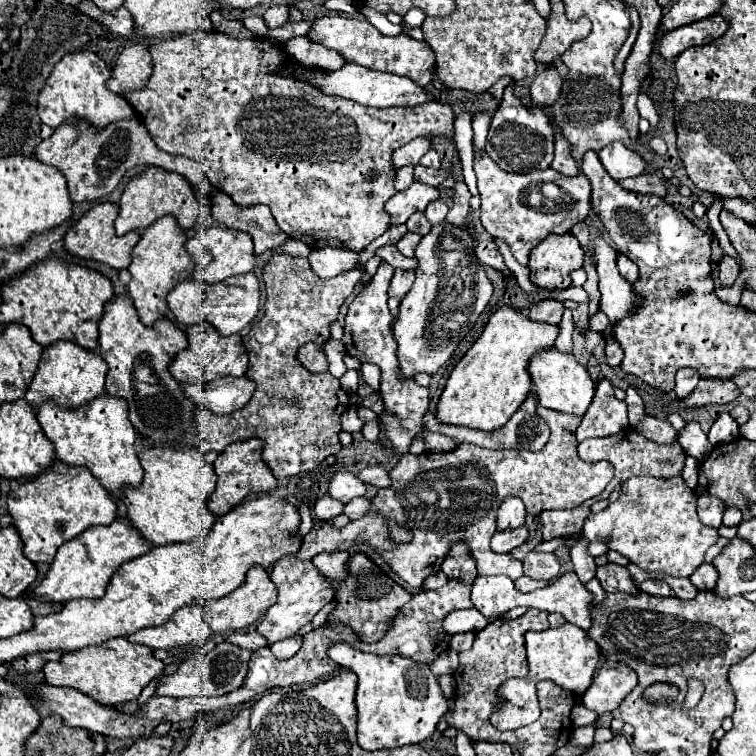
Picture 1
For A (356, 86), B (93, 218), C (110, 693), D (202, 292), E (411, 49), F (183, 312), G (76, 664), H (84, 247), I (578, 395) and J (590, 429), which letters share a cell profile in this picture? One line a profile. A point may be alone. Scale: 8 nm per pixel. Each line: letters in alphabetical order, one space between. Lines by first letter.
A
B H
C G
D F
E
I
J

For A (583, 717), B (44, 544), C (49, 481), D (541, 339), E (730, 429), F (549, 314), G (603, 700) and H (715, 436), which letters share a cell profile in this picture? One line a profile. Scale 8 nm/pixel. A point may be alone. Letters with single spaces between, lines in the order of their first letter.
A
B C
D
E H
F
G

